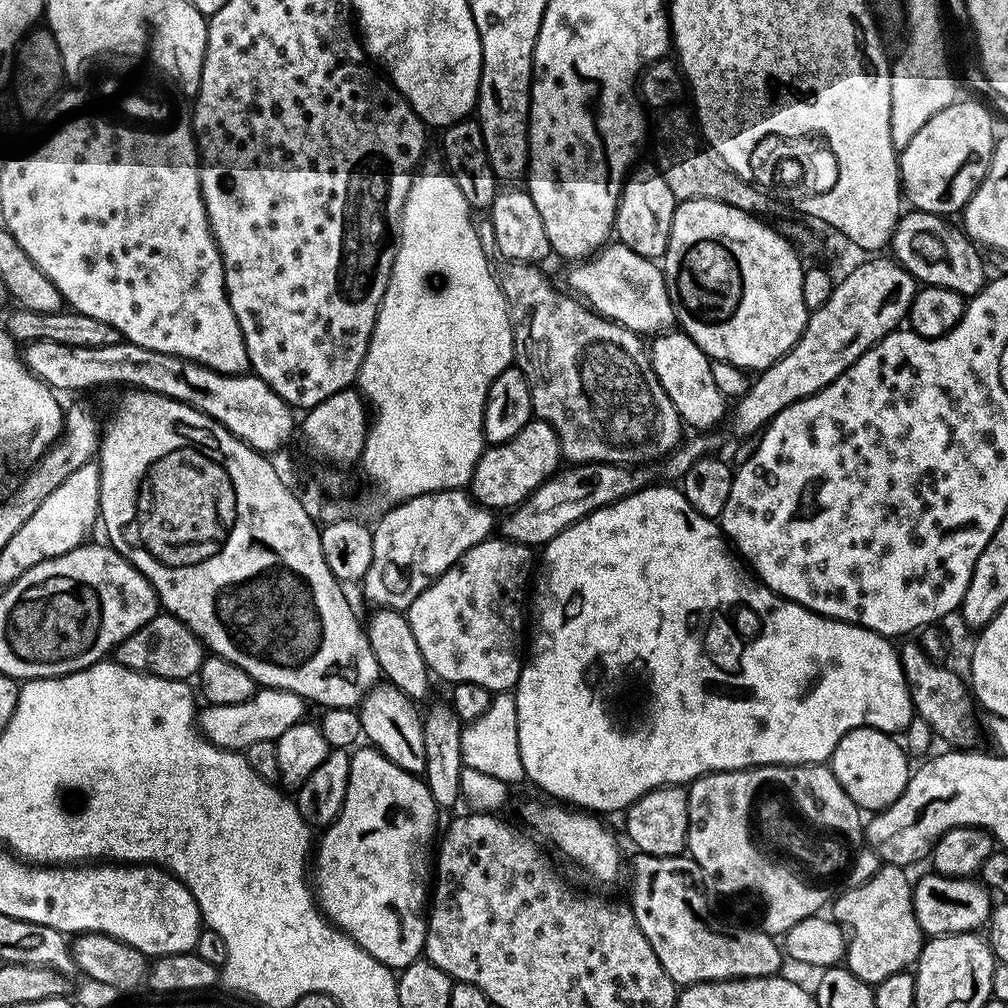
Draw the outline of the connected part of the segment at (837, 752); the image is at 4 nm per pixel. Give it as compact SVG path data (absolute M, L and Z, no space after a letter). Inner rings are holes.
M877 728L850 730L840 739L830 757L834 778L838 778L842 790L846 790L856 805L868 814L890 807L903 794L910 775L908 762L910 760L901 741L895 735Z

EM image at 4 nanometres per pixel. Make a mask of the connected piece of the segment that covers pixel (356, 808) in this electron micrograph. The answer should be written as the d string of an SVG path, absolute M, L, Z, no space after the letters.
M371 746L363 747L364 748L357 747L355 751L351 753L352 761L350 762L350 778L348 779L348 785L346 786L346 798L342 802L342 810L338 814L338 818L336 819L336 821L334 821L333 824L329 824L327 828L323 829L321 836L324 837L322 837L321 840L319 837L318 843L315 845L314 848L314 895L320 905L321 912L323 912L324 915L327 916L328 919L331 920L332 923L335 924L336 927L339 928L345 936L350 937L351 940L359 946L359 948L361 948L362 950L366 950L371 956L375 958L375 960L377 960L378 962L382 962L385 966L387 966L387 968L391 968L393 970L403 970L416 960L421 959L424 950L426 909L429 907L430 904L430 881L433 879L434 876L434 845L437 843L438 840L438 828L436 832L436 815L438 815L438 809L436 803L434 802L434 798L430 794L428 785L424 783L423 779L421 779L419 775L407 772L406 770L402 770L398 766L394 766L394 762L390 762L389 760L387 760L386 757L383 756L381 752L376 751L375 748Z

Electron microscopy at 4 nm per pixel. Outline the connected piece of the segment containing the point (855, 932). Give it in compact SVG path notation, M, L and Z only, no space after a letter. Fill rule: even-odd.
M884 864L866 882L845 887L845 892L831 901L830 916L846 929L846 966L862 982L873 986L890 974L911 969L926 939L918 926L912 905L913 881L898 864Z

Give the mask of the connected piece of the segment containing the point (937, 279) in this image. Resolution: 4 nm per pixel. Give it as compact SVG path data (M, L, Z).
M911 209L901 215L892 235L889 249L893 259L925 287L954 290L965 298L977 295L984 287L985 261L976 252L977 245L961 227L956 227L945 217Z

